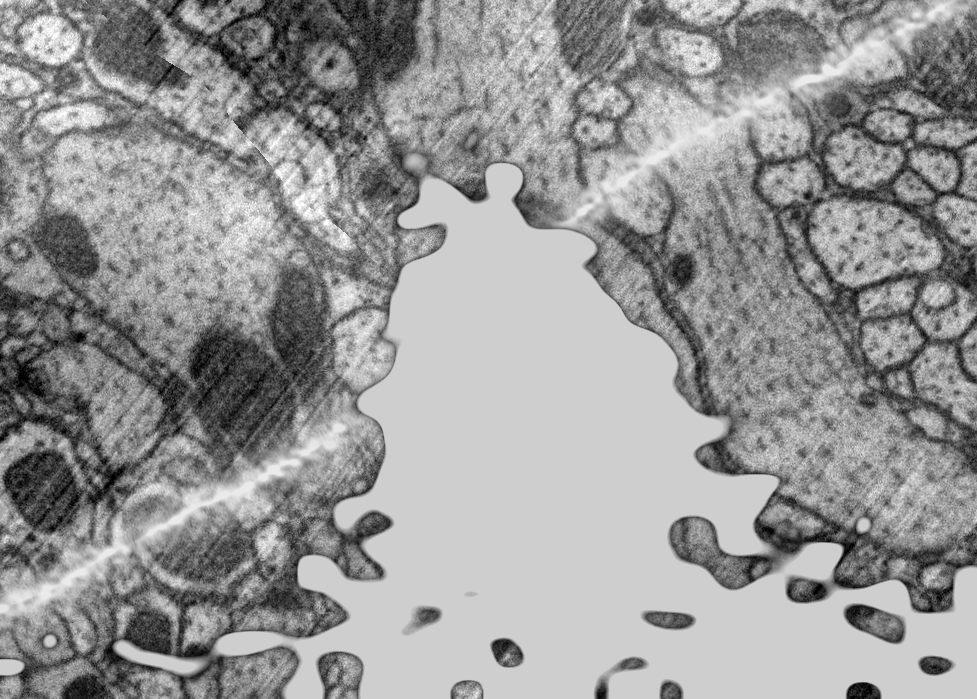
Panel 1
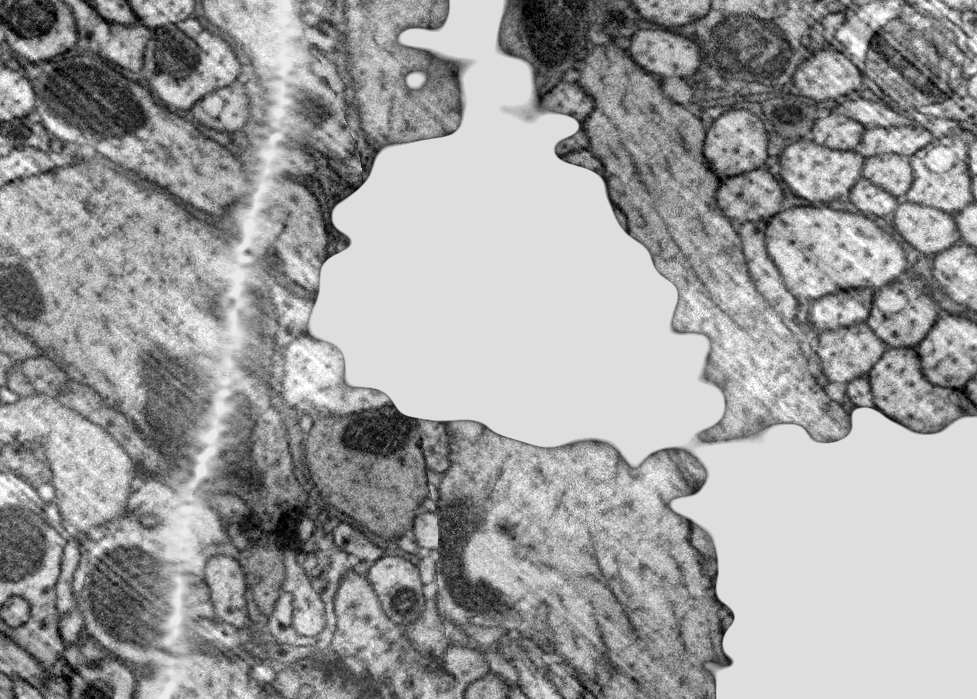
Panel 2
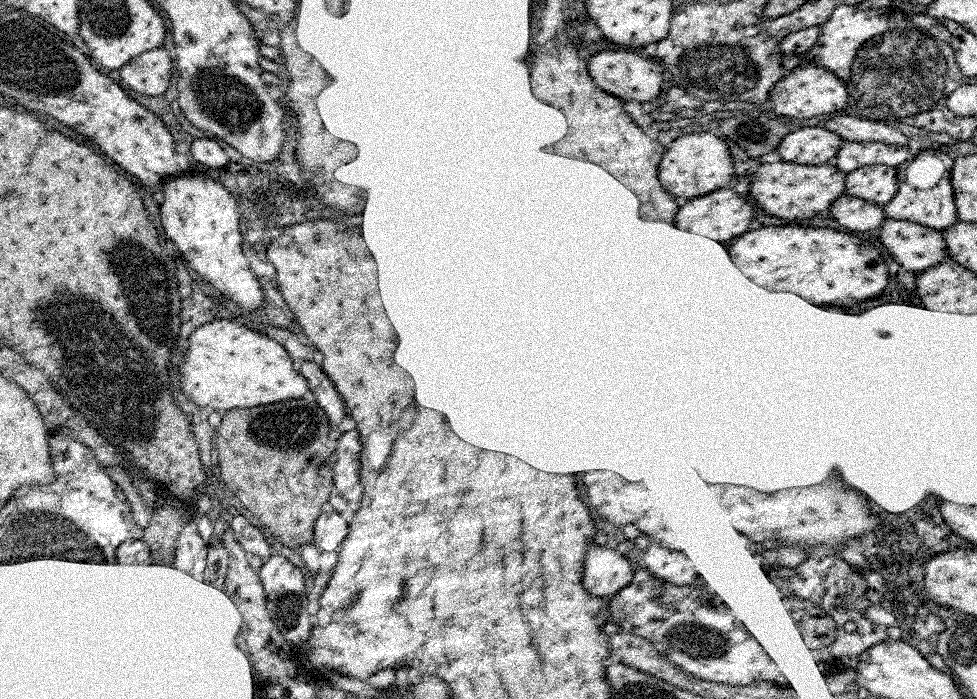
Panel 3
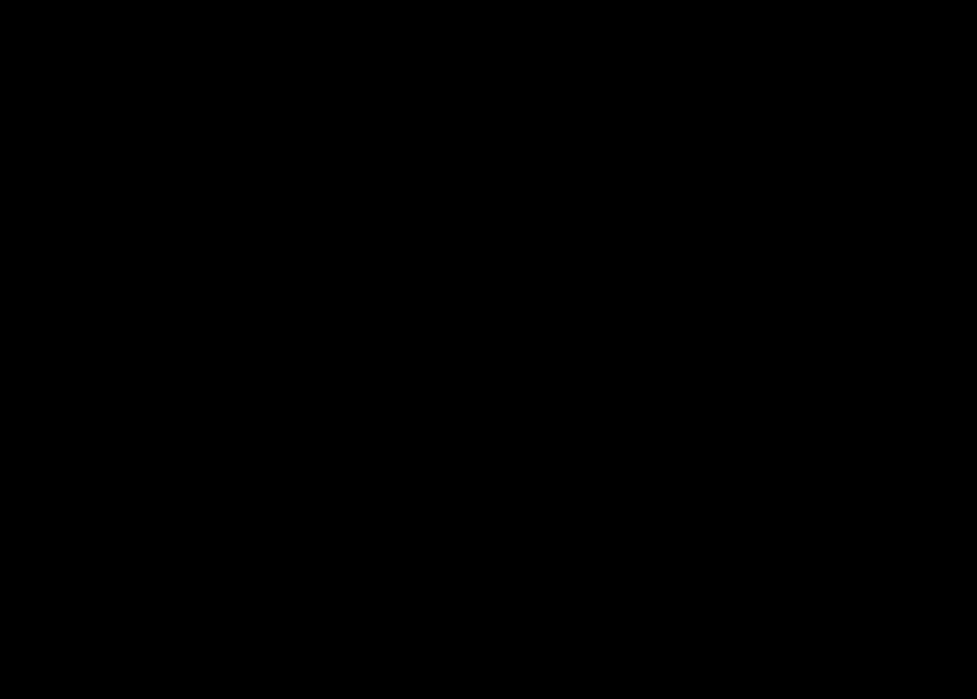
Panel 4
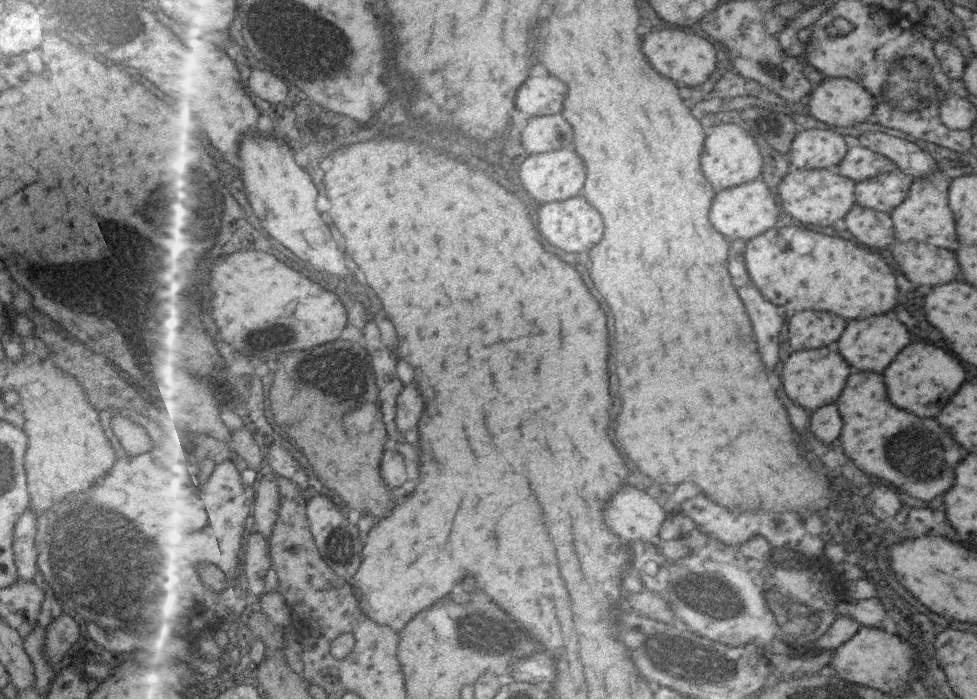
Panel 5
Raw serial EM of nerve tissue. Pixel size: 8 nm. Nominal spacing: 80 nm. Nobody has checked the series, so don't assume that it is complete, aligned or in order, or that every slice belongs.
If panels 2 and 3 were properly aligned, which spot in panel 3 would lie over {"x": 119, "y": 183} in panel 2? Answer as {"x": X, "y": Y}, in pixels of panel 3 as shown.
{"x": 44, "y": 139}

